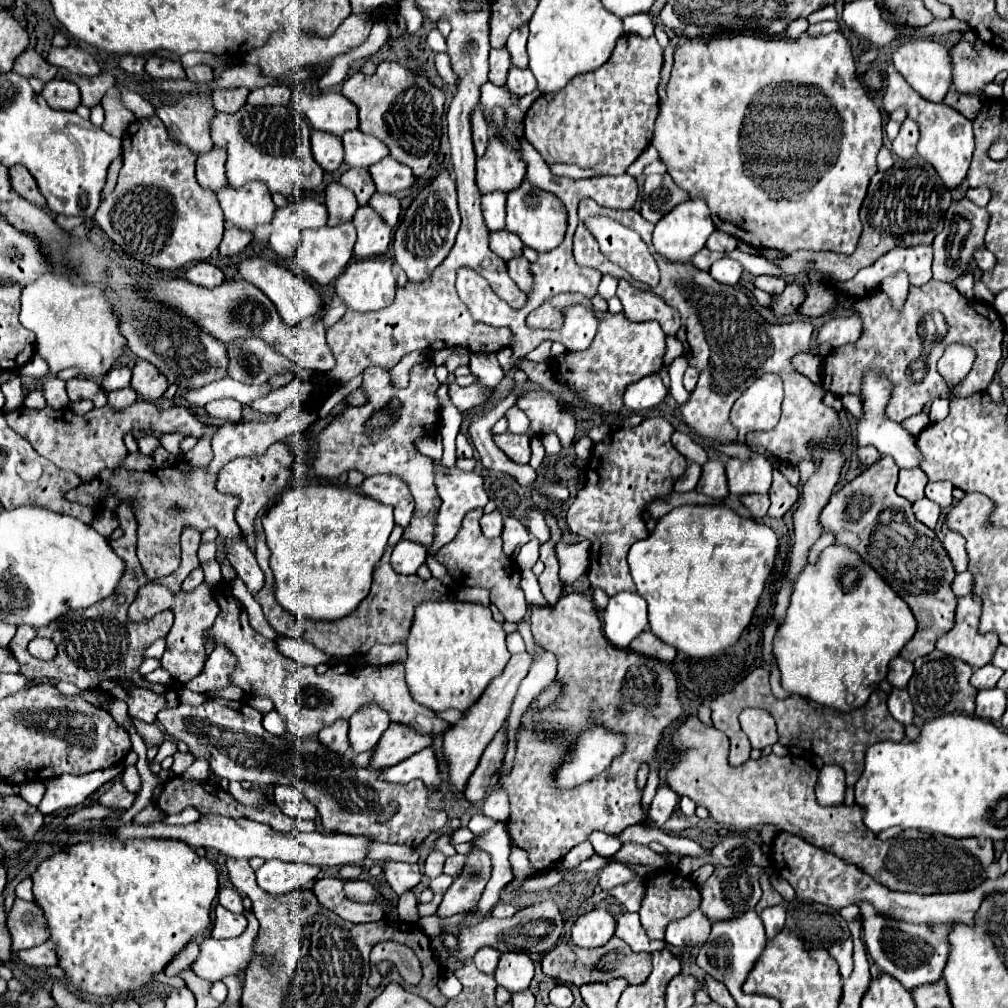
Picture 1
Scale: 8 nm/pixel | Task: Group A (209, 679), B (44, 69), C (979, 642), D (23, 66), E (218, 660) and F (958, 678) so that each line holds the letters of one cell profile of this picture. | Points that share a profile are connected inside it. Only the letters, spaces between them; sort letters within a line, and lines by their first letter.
A E
B D
C
F

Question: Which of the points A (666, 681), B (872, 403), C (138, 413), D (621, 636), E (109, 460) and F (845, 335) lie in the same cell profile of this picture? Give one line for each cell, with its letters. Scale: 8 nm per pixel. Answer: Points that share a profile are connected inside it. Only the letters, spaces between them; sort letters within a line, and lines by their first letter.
A
B
C E
D
F

